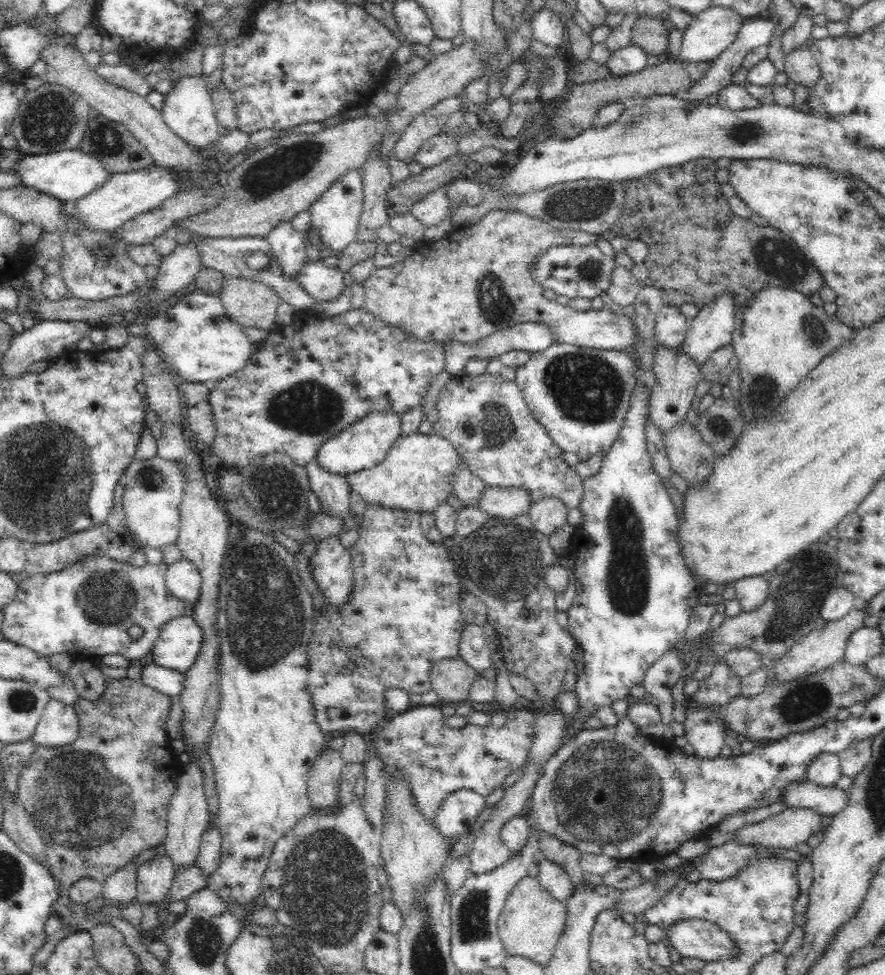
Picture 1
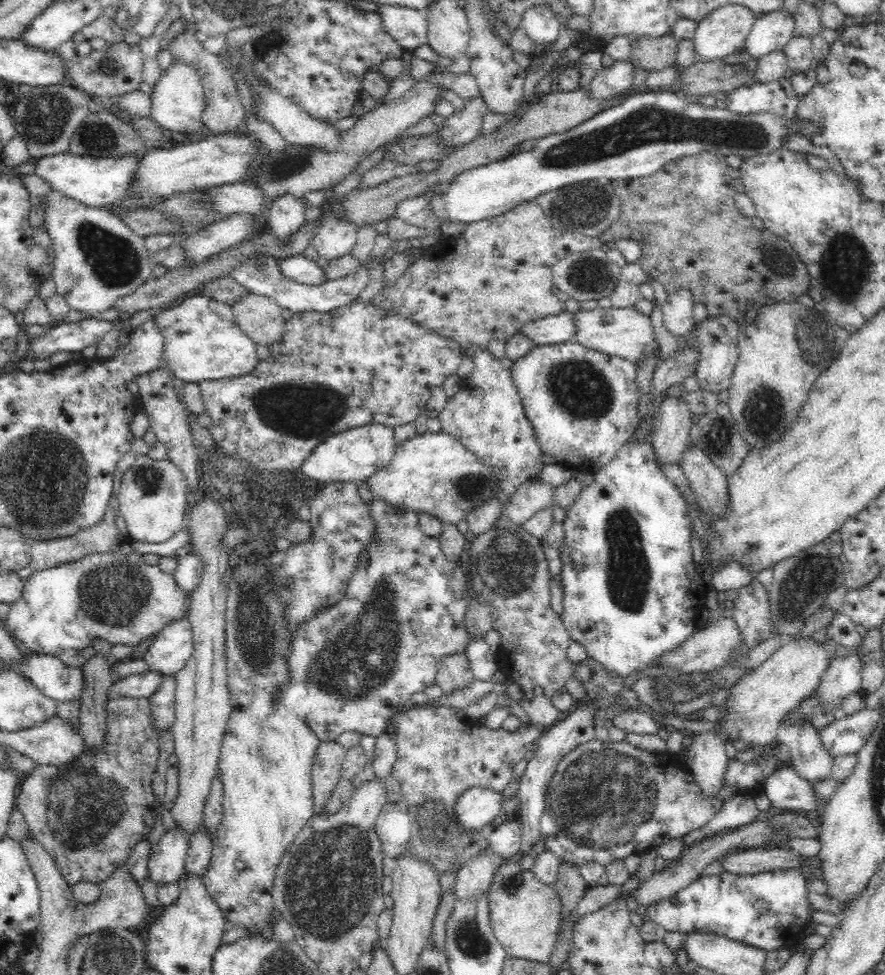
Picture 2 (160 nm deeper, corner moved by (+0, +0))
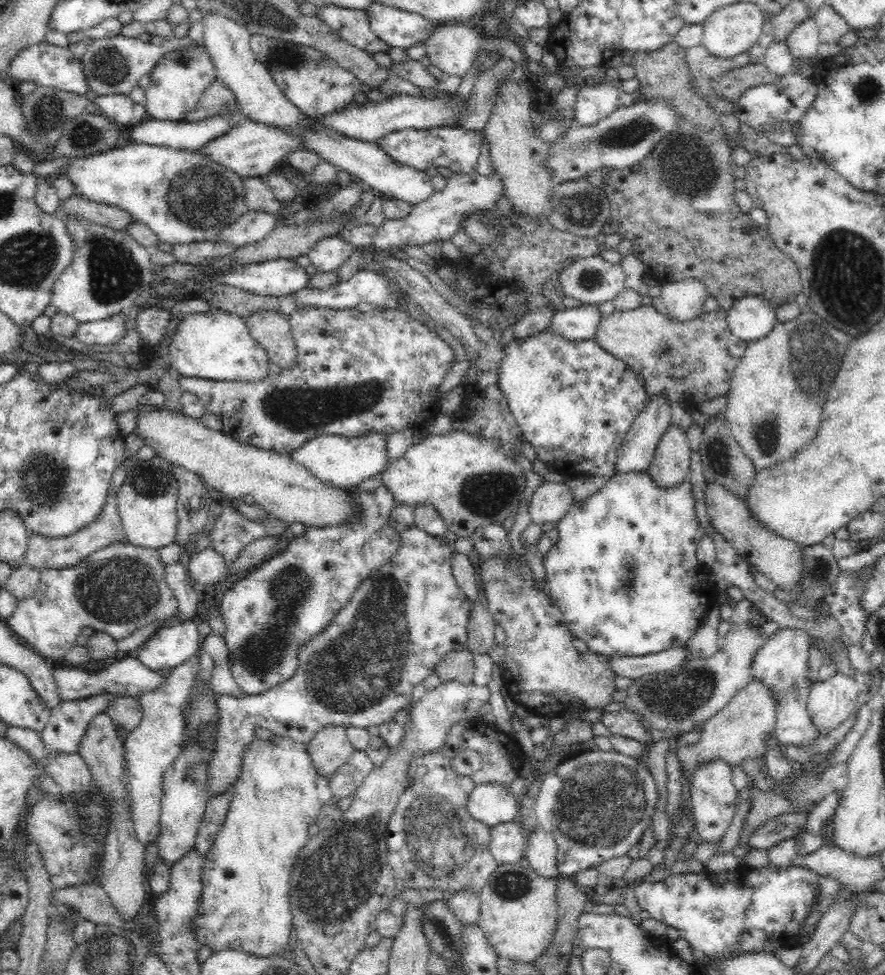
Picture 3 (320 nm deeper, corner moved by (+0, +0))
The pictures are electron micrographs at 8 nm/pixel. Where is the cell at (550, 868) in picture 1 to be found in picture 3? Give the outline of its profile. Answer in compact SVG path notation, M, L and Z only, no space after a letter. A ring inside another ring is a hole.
M538 826L527 835L527 847L524 858L538 875L544 878L558 879L560 877L557 867L557 847L552 834L540 829Z

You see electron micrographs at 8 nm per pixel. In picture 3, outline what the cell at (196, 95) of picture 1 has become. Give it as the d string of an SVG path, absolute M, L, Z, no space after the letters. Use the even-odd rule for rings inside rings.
M203 43L192 48L166 52L149 72L150 86L145 90L145 109L149 118L182 121L189 118L204 91L217 78L217 70Z

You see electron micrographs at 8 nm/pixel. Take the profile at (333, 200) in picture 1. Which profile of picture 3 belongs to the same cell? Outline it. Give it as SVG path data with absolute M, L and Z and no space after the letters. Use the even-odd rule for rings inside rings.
M324 237L320 239L308 252L310 264L316 272L332 272L347 263L355 246L340 237Z

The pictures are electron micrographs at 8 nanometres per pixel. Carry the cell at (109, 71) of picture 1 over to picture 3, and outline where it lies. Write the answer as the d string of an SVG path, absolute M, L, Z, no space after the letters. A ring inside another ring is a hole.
M190 20L178 23L173 26L172 33L164 39L161 44L144 42L138 37L127 37L120 34L112 37L103 37L92 39L92 44L87 46L86 52L81 58L84 74L87 78L89 90L96 95L107 94L129 94L129 92L138 86L138 81L145 74L156 66L156 62L170 50L176 48L192 48L198 46L196 41L188 39L187 30L191 24Z

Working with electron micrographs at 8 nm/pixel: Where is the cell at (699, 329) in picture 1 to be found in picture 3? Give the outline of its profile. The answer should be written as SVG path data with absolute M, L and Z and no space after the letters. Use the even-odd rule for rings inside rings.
M654 398L647 400L647 406L638 414L631 424L630 430L625 436L622 446L616 458L615 472L612 476L622 476L622 474L644 474L652 464L656 452L656 445L660 442L666 429L671 425L671 406L666 398Z

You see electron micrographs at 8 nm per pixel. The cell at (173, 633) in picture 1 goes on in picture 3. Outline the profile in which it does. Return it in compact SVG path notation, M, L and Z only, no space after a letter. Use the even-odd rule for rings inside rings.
M197 621L178 622L170 628L160 627L155 630L149 638L139 646L136 658L152 670L162 670L162 668L174 668L182 662L186 662L192 654L196 654L200 648L198 642Z

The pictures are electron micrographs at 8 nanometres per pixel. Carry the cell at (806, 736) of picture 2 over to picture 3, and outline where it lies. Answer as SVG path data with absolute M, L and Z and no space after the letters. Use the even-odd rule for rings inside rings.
M783 628L778 629L774 636L768 638L754 654L750 664L750 676L766 685L774 699L776 709L776 724L774 732L780 744L798 744L808 746L818 738L818 729L812 725L812 719L807 709L807 702L811 691L812 679L815 675L808 668L810 654L810 636L805 630Z

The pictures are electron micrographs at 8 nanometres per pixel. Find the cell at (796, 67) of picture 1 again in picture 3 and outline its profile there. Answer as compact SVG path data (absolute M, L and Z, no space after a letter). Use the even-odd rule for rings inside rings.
M812 17L797 24L792 32L786 36L790 54L802 60L818 60L817 48L821 44L819 28Z

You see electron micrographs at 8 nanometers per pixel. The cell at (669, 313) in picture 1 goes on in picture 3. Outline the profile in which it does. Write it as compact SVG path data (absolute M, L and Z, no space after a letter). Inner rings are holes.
M697 278L661 283L659 290L667 314L678 322L696 318L703 311L704 302L709 297L706 285Z

